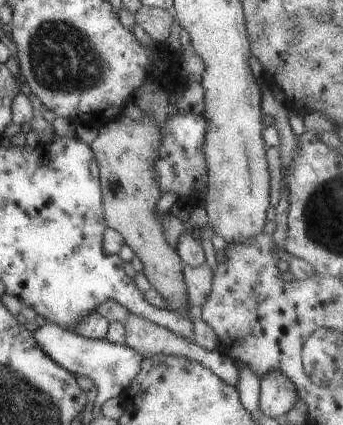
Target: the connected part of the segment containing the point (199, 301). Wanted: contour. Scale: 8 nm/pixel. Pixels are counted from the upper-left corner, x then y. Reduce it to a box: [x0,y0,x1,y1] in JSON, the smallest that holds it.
[183,261,213,312]

